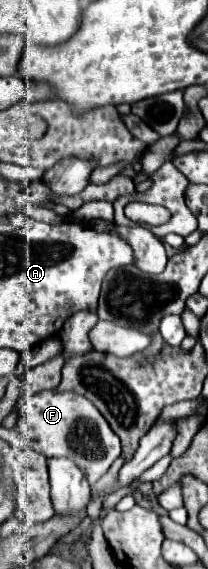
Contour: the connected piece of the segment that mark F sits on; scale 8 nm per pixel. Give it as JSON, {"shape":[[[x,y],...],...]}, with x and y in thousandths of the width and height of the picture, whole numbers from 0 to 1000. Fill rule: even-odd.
{"shape":[[[202,685],[154,696],[106,692],[77,707],[77,724],[77,756],[173,794],[221,805],[337,805],[365,819],[385,819],[433,851],[471,847],[577,801],[577,770],[538,759],[481,721],[365,689]]]}

